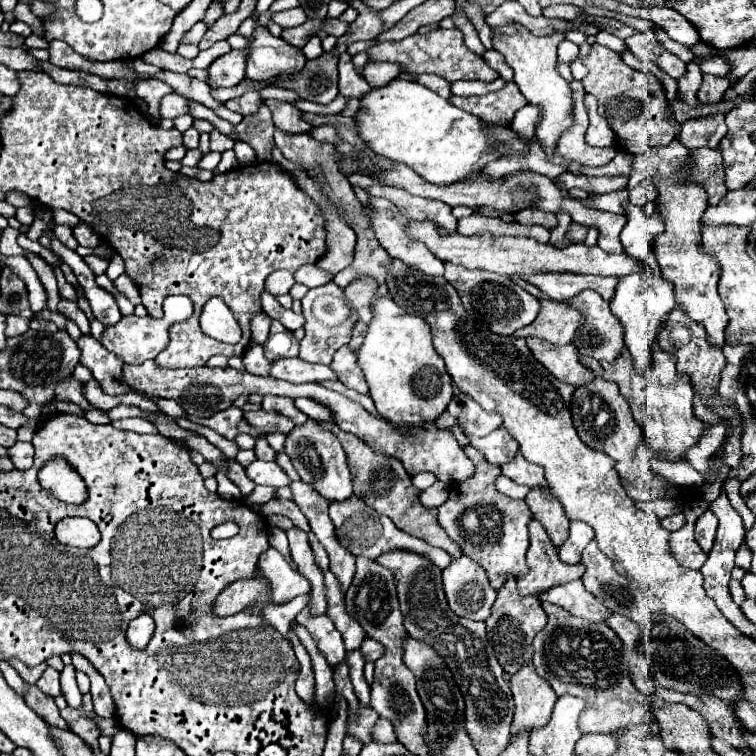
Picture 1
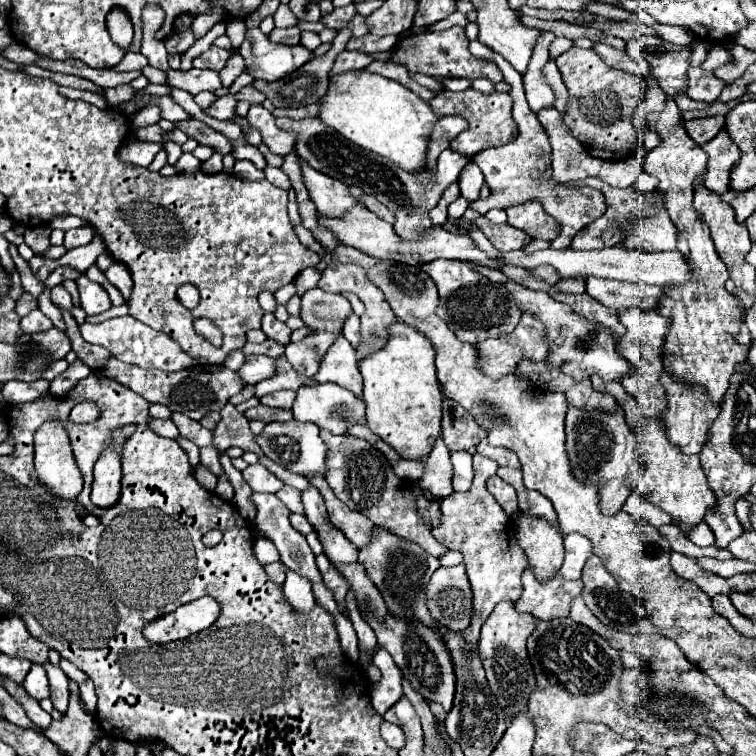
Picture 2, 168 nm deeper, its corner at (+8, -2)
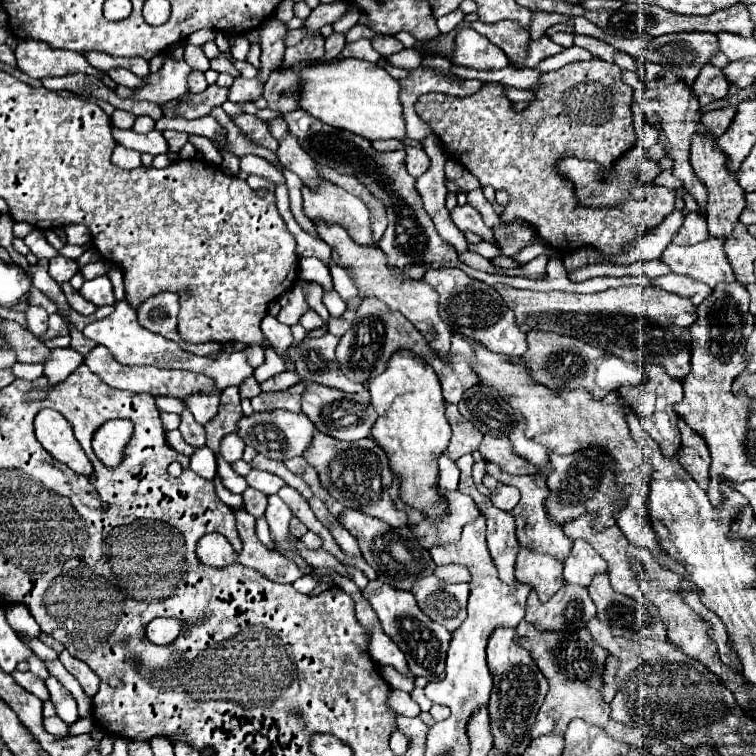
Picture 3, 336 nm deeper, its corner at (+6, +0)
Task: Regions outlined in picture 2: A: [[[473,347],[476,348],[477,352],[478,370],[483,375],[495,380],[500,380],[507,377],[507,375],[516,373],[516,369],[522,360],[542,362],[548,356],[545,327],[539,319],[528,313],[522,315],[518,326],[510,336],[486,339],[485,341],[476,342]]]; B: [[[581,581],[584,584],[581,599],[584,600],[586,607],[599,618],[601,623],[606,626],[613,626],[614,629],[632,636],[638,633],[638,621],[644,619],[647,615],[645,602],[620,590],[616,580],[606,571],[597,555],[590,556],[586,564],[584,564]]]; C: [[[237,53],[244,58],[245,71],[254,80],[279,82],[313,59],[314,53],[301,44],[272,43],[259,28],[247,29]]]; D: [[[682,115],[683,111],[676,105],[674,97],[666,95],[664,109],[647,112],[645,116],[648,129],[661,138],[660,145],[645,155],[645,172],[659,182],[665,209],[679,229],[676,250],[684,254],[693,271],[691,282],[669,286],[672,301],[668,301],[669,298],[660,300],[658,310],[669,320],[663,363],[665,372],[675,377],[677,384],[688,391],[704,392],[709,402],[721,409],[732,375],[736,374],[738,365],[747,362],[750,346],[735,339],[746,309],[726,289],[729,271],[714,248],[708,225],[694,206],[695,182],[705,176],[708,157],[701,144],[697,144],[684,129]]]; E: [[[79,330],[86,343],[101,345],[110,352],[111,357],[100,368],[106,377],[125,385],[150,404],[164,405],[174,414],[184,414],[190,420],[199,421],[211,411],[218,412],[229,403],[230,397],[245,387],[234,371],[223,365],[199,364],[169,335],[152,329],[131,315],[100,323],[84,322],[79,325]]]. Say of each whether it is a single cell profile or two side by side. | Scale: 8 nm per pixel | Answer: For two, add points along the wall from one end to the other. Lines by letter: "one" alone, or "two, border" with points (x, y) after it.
A: one
B: one
C: one
D: one
E: two, border (111, 356), (143, 368), (165, 371), (180, 370), (198, 364)

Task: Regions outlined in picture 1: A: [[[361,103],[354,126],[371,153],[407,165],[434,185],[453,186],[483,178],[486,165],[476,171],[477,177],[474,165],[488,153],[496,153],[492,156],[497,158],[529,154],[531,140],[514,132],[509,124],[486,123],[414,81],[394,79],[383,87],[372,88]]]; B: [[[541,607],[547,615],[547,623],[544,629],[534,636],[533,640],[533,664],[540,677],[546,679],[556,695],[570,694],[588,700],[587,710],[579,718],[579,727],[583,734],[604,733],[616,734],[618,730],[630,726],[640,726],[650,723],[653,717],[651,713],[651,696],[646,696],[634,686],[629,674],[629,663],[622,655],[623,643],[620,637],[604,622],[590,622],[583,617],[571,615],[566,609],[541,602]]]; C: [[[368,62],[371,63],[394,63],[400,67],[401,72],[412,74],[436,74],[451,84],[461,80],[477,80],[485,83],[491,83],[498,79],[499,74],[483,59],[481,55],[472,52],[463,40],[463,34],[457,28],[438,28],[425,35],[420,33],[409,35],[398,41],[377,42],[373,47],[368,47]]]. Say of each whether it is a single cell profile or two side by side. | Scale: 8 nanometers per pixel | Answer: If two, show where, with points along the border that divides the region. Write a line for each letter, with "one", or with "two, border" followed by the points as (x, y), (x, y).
A: one
B: one
C: one

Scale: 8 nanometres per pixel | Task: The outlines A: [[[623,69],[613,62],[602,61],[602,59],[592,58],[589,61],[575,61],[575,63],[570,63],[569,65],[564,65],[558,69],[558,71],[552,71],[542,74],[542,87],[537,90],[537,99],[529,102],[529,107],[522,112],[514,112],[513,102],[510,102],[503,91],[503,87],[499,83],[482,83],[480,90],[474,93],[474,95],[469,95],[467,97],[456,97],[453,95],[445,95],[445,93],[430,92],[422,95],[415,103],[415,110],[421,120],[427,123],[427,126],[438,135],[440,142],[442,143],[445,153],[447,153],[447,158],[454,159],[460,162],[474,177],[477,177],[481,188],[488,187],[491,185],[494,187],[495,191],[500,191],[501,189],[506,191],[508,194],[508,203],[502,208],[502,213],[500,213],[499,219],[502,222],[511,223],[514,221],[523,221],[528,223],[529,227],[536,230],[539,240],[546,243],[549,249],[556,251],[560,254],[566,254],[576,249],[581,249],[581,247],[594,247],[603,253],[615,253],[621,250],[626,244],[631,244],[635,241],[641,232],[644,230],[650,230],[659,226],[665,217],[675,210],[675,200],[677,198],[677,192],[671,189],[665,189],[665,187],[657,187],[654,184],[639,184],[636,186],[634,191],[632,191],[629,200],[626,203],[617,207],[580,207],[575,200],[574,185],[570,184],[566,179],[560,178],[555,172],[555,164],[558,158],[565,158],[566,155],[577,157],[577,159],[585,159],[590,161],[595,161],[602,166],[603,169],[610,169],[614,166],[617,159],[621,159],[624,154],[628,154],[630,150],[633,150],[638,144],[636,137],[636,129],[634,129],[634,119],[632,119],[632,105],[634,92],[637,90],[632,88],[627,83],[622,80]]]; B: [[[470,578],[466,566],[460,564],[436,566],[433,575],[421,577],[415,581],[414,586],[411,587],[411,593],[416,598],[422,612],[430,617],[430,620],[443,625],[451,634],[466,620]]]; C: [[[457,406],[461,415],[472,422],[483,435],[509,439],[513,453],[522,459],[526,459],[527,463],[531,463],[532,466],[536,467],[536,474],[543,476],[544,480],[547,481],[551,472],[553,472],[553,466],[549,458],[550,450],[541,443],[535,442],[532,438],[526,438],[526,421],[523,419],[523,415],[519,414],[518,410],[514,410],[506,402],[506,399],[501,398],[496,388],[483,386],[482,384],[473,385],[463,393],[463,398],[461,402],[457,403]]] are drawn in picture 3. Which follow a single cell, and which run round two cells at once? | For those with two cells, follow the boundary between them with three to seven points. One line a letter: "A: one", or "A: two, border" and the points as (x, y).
A: one
B: two, border (433, 575), (435, 574), (448, 582), (468, 582)
C: one

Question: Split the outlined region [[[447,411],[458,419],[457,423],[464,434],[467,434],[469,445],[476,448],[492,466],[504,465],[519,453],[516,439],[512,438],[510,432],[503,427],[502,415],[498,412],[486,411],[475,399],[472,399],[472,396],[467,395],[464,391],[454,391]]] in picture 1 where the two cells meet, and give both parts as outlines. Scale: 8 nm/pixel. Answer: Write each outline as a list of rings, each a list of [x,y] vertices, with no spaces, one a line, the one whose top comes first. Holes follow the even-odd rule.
[[[454,391],[447,411],[458,419],[457,423],[464,434],[489,435],[496,428],[503,426],[500,413],[486,411],[464,391]]]
[[[505,427],[496,428],[489,435],[475,436],[467,434],[469,445],[476,448],[492,466],[501,466],[519,453],[516,439],[512,438]]]

